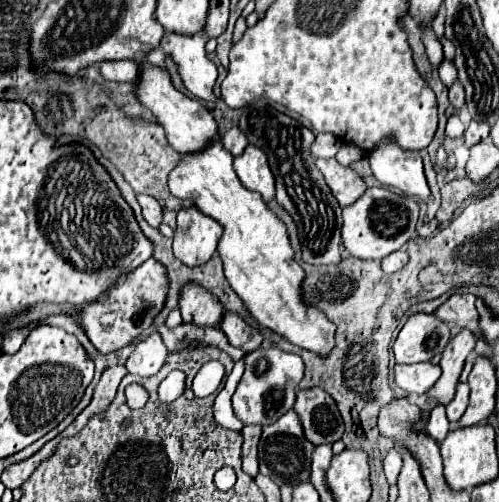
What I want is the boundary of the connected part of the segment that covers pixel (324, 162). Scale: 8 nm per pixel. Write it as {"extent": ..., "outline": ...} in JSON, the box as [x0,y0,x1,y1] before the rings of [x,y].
{"extent":[315,159,367,207],"outline":[[[317,159],[315,165],[323,173],[325,183],[341,207],[351,205],[357,201],[357,197],[361,197],[361,193],[365,193],[367,185],[351,167],[339,165],[335,159]]]}

